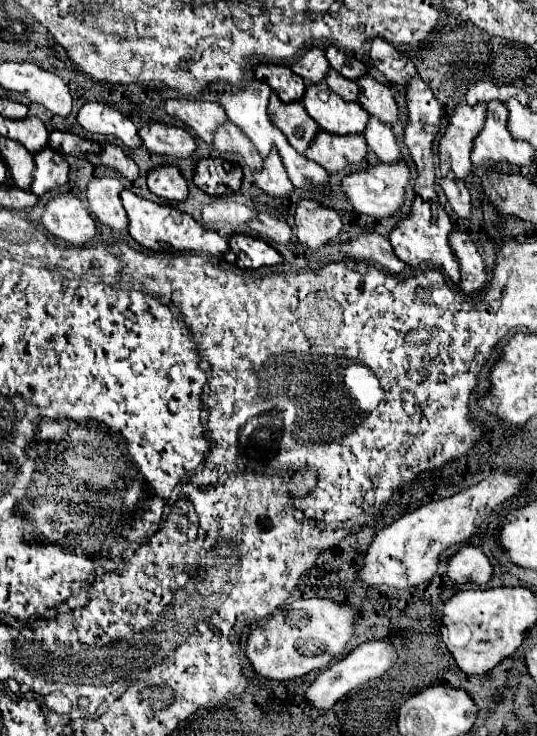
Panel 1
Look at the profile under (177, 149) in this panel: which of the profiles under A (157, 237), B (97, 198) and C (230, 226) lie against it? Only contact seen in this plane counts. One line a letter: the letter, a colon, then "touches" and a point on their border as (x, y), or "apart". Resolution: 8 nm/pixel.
A: apart
B: apart
C: apart

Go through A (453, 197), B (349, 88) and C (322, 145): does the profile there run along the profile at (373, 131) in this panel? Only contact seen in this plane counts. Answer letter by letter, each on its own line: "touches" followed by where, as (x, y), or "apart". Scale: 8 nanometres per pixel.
A: apart
B: apart
C: touches (365, 141)

